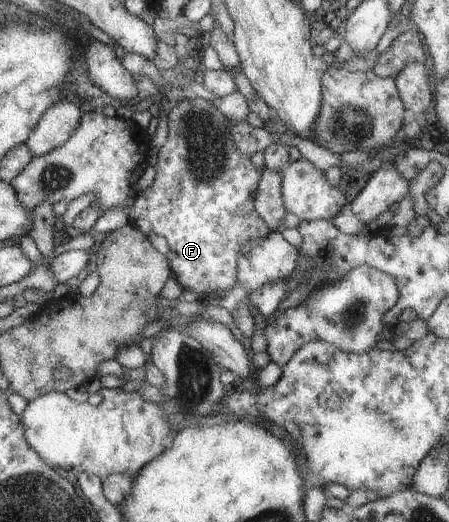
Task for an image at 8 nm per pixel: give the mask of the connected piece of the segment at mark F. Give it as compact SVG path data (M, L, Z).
M194 92L189 98L173 102L168 115L168 137L160 147L156 176L152 185L143 190L133 202L129 223L145 235L155 232L169 244L165 254L172 276L183 288L195 290L201 298L221 290L231 289L236 282L237 262L241 248L249 241L267 237L271 230L256 212L254 194L263 168L255 168L250 158L236 150L227 129L228 118L209 100Z

